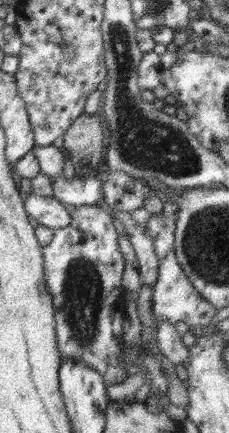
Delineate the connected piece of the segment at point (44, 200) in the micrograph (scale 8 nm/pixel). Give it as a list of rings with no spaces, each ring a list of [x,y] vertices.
[[[29,194],[24,199],[23,207],[31,222],[47,226],[52,230],[65,227],[71,221],[70,214],[52,195],[45,197]]]

